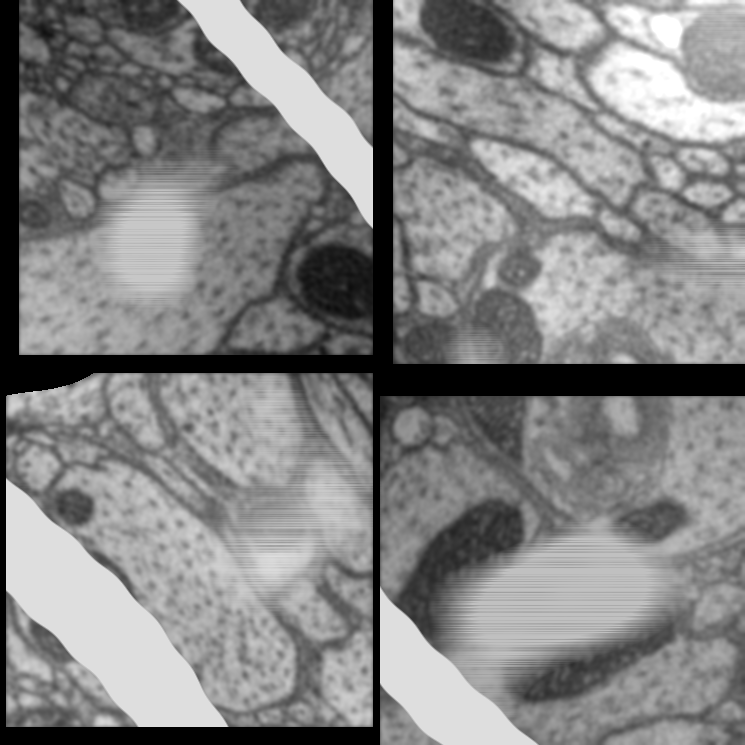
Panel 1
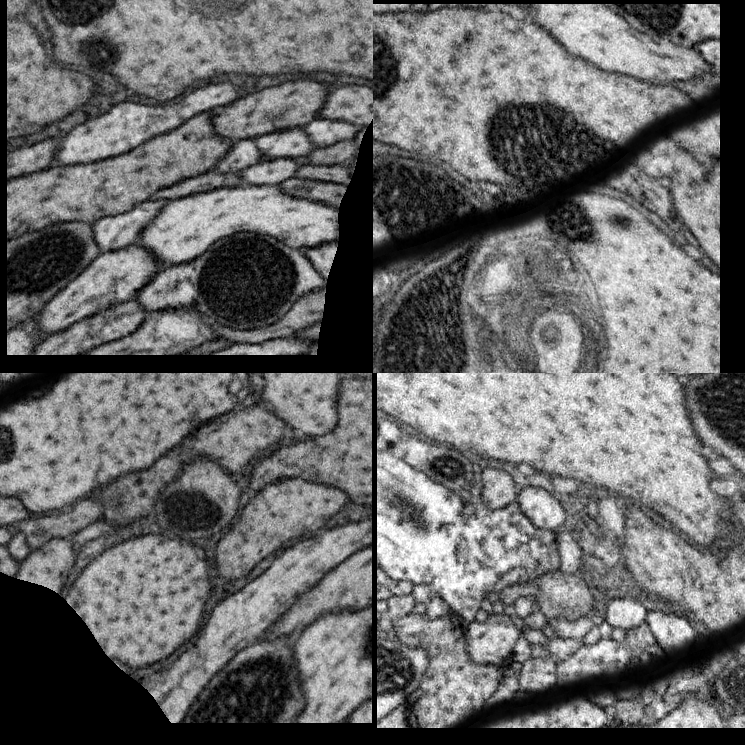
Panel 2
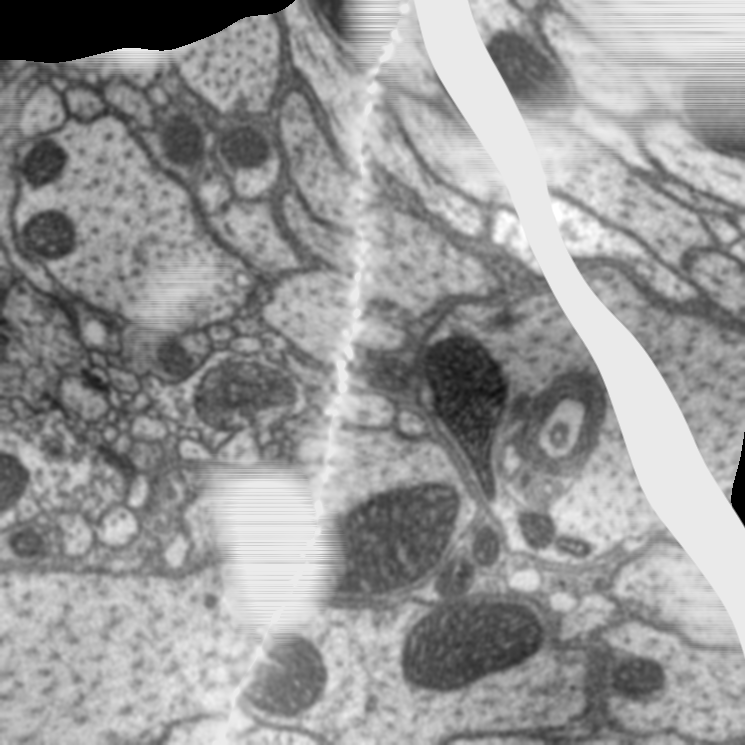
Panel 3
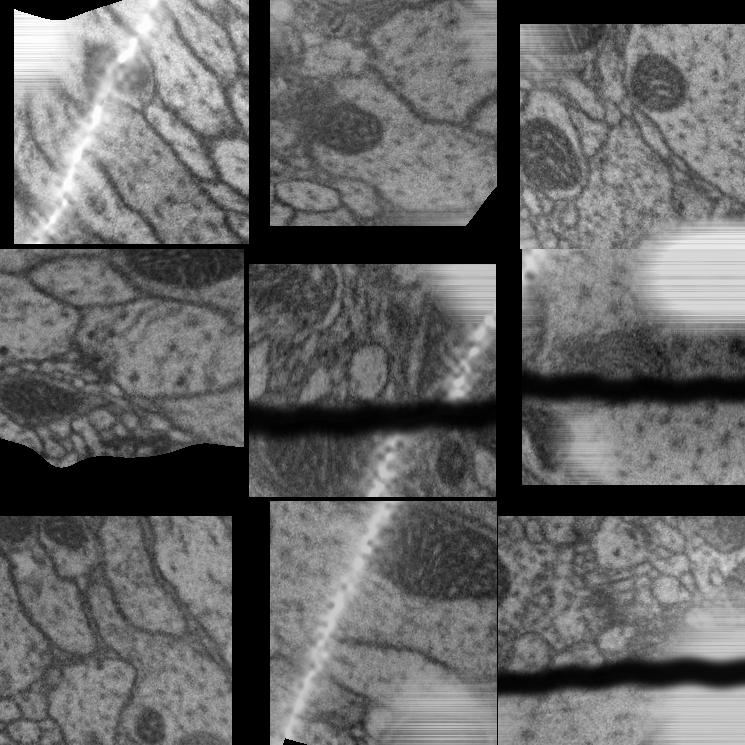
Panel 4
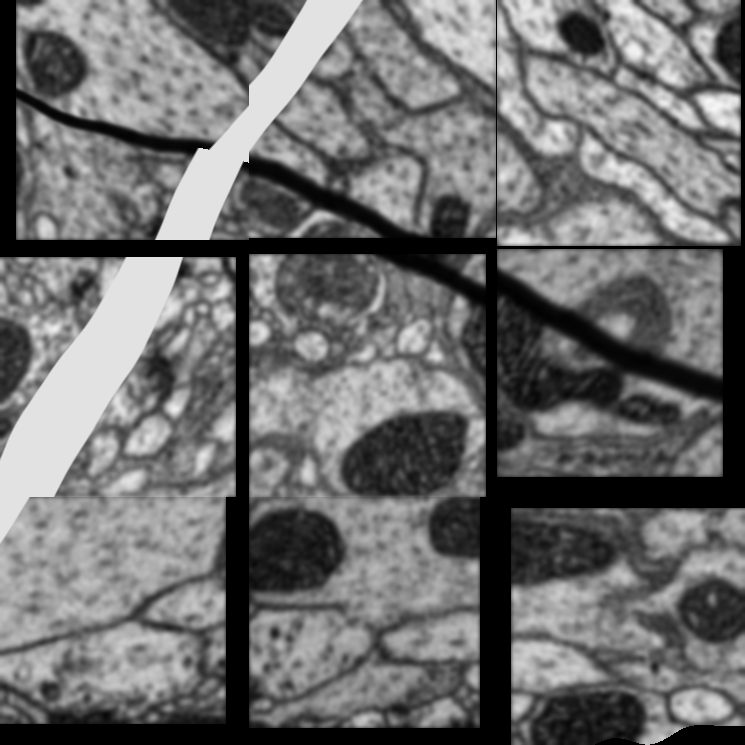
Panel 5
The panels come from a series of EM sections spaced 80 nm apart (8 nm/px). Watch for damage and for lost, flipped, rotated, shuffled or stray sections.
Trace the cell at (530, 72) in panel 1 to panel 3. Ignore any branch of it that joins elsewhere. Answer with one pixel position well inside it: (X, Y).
(617, 138)

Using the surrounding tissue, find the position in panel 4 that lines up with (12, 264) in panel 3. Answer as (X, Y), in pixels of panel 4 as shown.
(624, 105)

